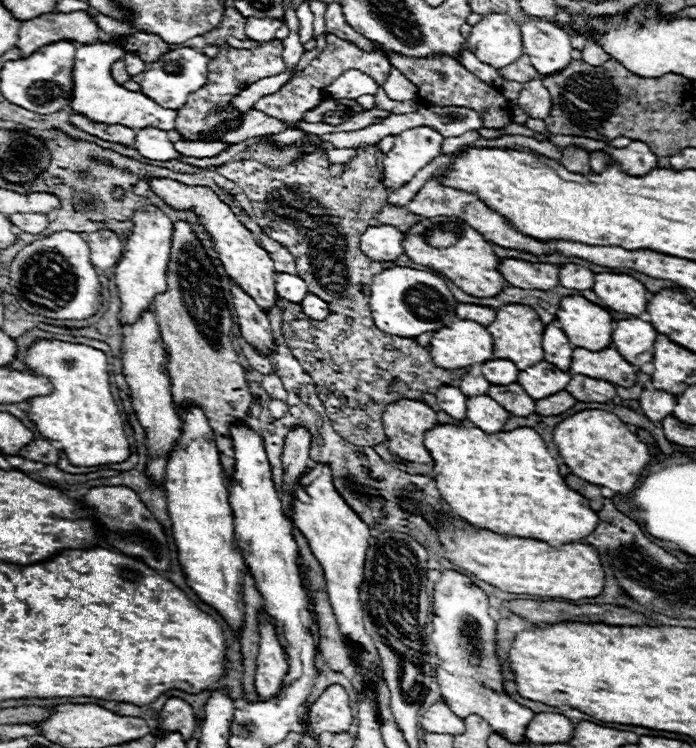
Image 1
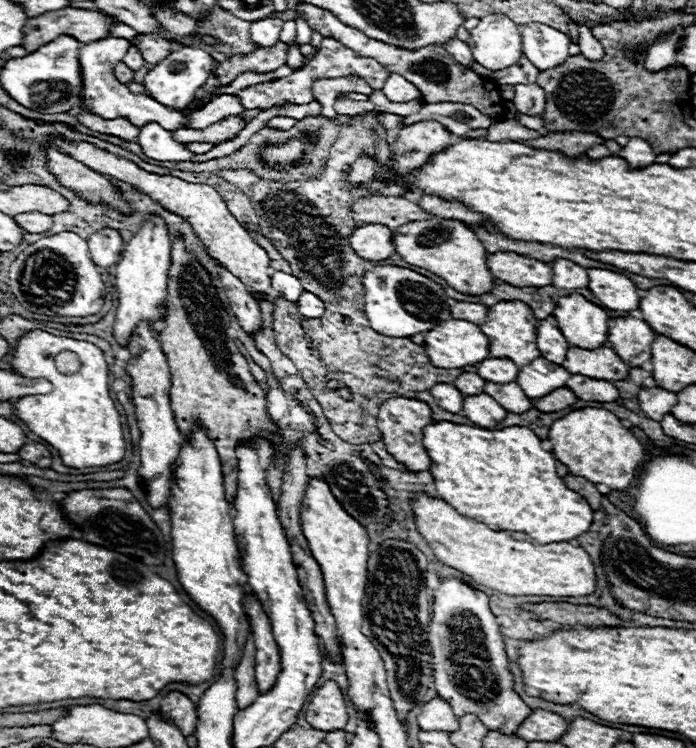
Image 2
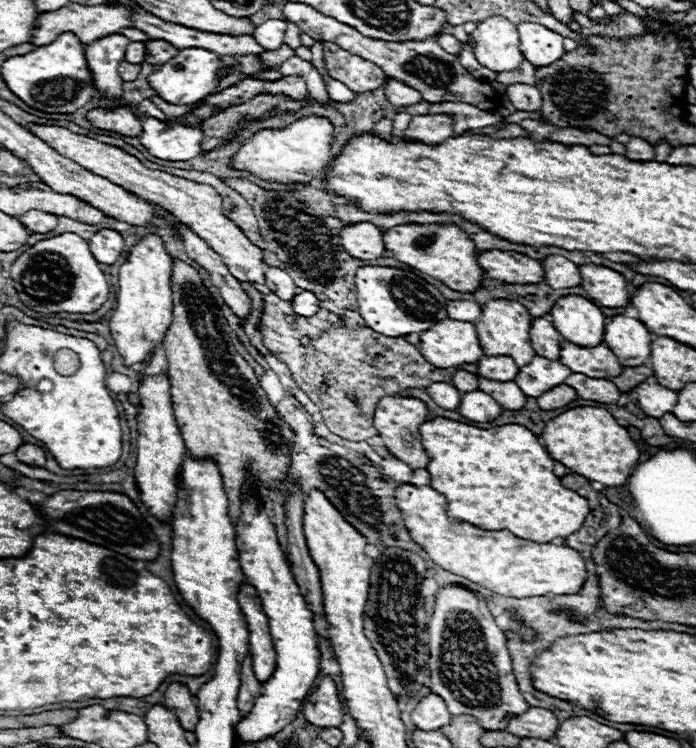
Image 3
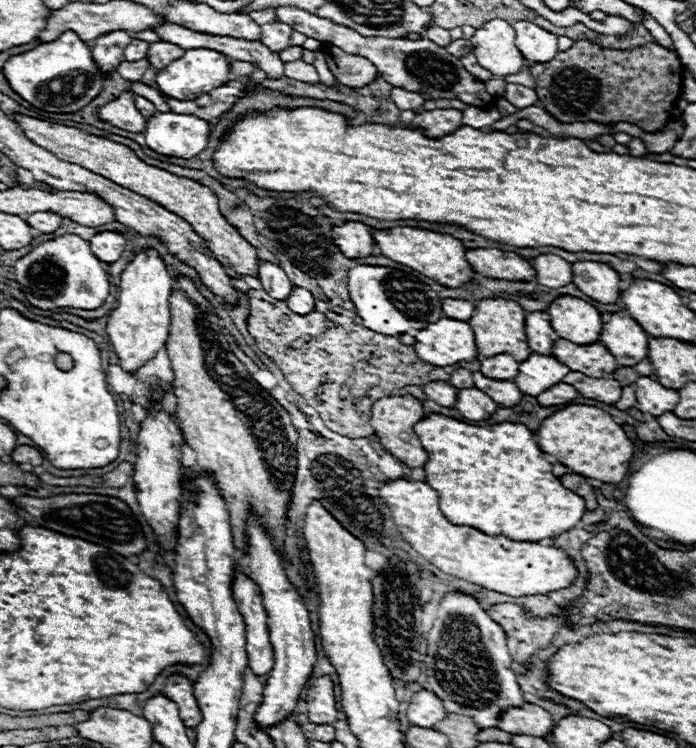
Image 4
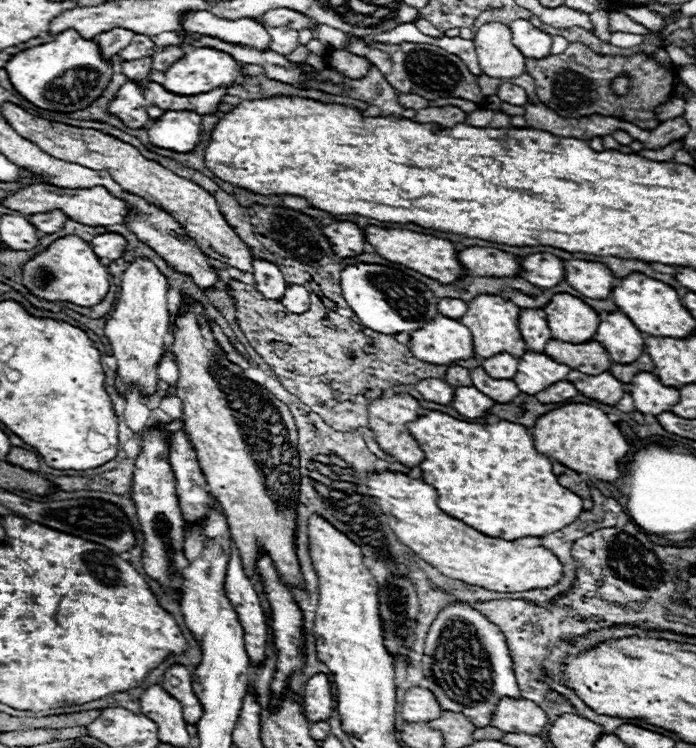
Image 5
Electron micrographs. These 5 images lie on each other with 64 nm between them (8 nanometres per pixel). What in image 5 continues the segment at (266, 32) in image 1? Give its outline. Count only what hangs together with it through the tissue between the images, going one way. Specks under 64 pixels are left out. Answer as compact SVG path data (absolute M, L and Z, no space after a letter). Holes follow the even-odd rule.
M268 26L266 28L270 32L270 50L286 56L290 54L298 44L298 32L290 30L286 26Z

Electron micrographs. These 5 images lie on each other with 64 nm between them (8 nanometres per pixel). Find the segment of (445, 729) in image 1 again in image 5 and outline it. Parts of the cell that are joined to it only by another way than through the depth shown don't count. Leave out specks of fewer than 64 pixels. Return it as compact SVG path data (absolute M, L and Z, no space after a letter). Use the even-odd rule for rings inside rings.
M410 688L404 696L402 704L402 716L406 722L424 722L436 720L442 716L442 708L438 700L434 700L434 694L426 688Z

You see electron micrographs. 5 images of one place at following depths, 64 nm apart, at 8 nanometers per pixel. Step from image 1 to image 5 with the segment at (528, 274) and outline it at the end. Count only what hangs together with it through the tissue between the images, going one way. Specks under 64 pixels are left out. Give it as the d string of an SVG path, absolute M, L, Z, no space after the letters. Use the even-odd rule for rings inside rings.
M470 246L464 248L458 258L474 276L520 276L522 272L518 266L518 256L496 248Z

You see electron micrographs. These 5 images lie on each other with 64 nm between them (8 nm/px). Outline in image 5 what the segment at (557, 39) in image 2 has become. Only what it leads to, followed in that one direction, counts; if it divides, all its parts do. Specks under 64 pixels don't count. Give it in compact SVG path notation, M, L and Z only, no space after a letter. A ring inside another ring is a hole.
M514 20L512 28L512 42L526 58L538 58L552 54L552 36L534 28L528 20Z

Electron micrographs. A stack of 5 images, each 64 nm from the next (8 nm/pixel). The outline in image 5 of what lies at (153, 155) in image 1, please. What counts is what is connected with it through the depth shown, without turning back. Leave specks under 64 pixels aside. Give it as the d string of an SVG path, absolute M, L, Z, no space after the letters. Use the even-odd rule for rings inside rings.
M166 110L148 126L148 138L156 148L192 152L202 142L202 118L196 112Z

